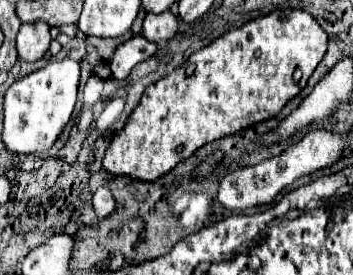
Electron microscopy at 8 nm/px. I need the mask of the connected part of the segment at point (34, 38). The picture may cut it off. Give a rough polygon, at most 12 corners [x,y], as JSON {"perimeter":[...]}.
{"perimeter":[[45,21],[21,25],[19,59],[35,63],[49,51]]}

